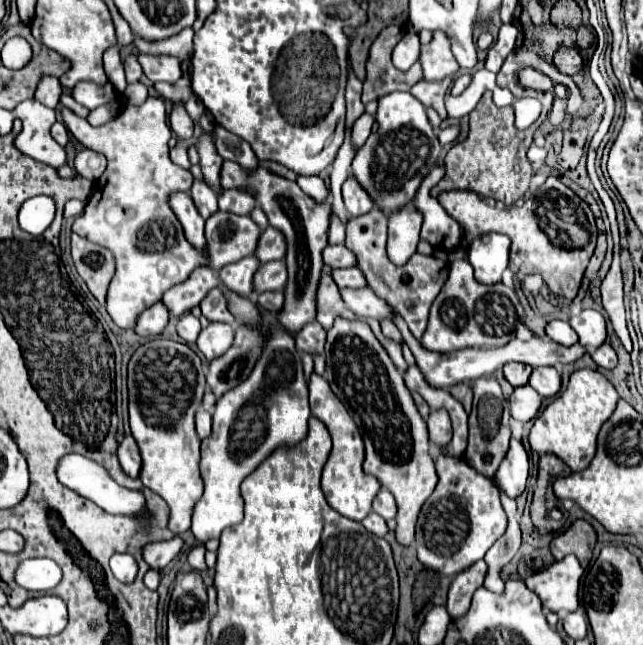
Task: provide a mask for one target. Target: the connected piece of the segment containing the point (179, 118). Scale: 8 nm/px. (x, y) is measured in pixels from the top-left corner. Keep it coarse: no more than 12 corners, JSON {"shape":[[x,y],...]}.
{"shape":[[184,108],[170,112],[170,126],[182,140],[194,136],[194,126]]}

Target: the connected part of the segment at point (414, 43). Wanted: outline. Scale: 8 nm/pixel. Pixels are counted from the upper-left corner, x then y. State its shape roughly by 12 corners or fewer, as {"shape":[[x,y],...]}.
{"shape":[[408,32],[394,48],[392,62],[408,72],[420,56],[416,32]]}

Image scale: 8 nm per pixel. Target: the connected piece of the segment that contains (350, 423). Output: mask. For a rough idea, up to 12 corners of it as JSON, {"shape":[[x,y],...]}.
{"shape":[[324,376],[310,408],[332,436],[322,472],[328,504],[364,520],[380,482],[362,470],[364,440]]}

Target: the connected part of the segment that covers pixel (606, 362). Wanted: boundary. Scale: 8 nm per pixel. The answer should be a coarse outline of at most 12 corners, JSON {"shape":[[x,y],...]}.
{"shape":[[608,342],[592,350],[592,360],[602,368],[616,366],[616,352]]}

